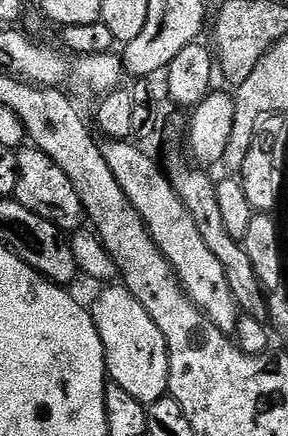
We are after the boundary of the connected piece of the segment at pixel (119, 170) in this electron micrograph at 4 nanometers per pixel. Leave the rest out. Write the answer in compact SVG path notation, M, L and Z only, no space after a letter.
M107 140L103 144L105 162L109 162L109 170L113 170L117 186L125 190L125 198L129 198L133 210L137 210L141 222L147 227L147 233L173 266L175 277L188 298L209 317L213 326L228 334L234 333L241 313L233 298L233 290L229 290L225 266L221 266L218 258L209 251L209 246L205 246L193 223L193 214L185 210L185 204L173 190L160 161L158 164L149 153L138 147L142 148L131 140Z

